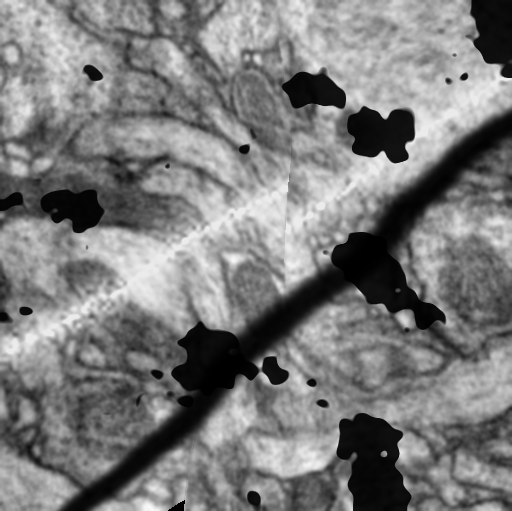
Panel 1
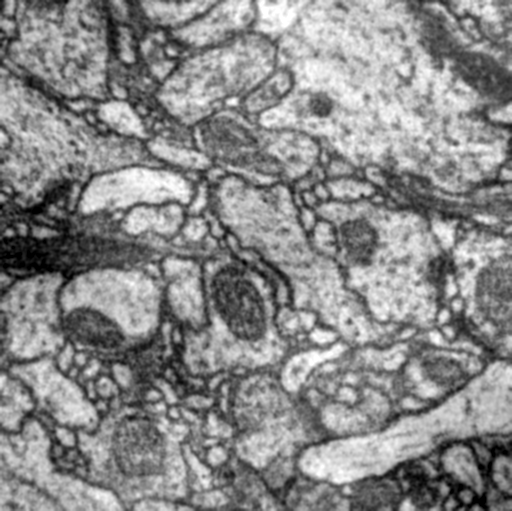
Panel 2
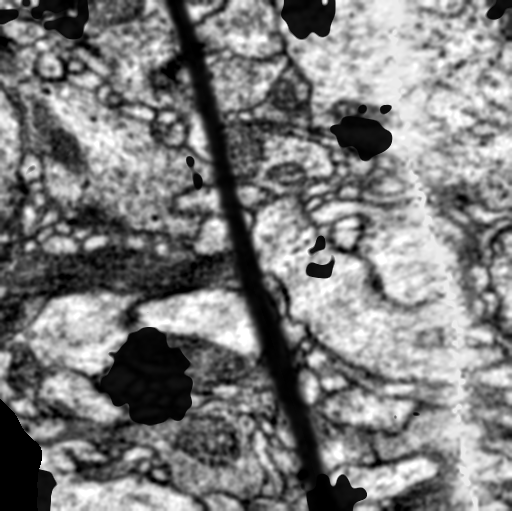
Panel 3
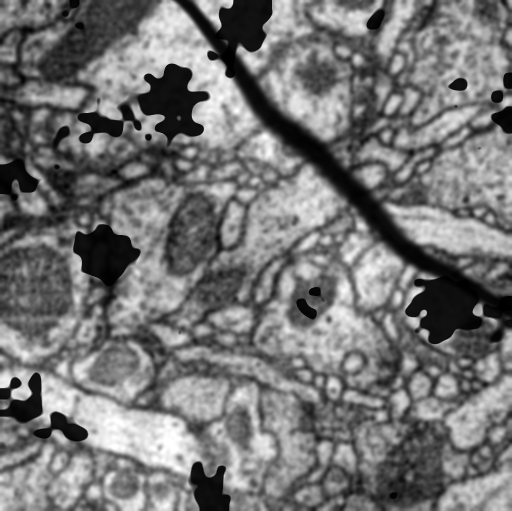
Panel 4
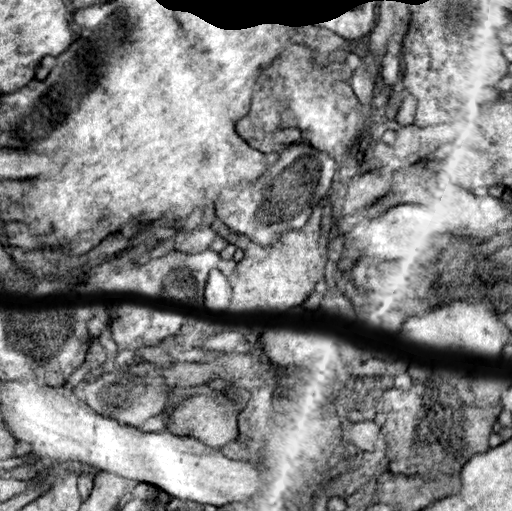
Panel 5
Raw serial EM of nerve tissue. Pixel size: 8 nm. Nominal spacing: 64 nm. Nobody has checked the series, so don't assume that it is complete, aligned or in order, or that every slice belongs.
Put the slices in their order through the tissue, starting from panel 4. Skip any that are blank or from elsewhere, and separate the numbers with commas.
4, 5, 2, 1, 3

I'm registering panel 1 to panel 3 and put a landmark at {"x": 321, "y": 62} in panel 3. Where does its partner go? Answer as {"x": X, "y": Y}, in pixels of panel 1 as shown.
{"x": 321, "y": 56}

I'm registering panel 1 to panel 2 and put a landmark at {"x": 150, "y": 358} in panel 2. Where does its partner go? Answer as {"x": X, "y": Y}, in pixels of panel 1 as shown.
{"x": 155, "y": 340}

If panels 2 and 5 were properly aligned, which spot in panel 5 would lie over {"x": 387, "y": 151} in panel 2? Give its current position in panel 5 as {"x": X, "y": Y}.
{"x": 142, "y": 204}

